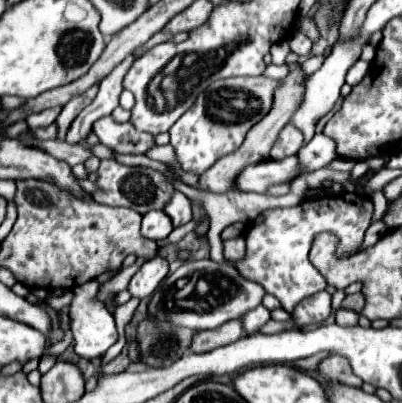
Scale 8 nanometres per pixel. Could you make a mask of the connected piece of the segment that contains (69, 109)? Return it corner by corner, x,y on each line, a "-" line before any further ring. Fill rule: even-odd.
94,84
94,86
90,86
84,94
78,94
76,98
70,98
64,106
62,106
62,112
60,112
60,116
58,116
58,128
60,128
60,132
58,132
58,138
62,140
64,136
66,136
66,130
68,130
68,126
70,126
70,122
78,116
78,112
84,108
84,106
88,106
88,102
92,102
92,98
96,96
96,90
98,90
98,86

